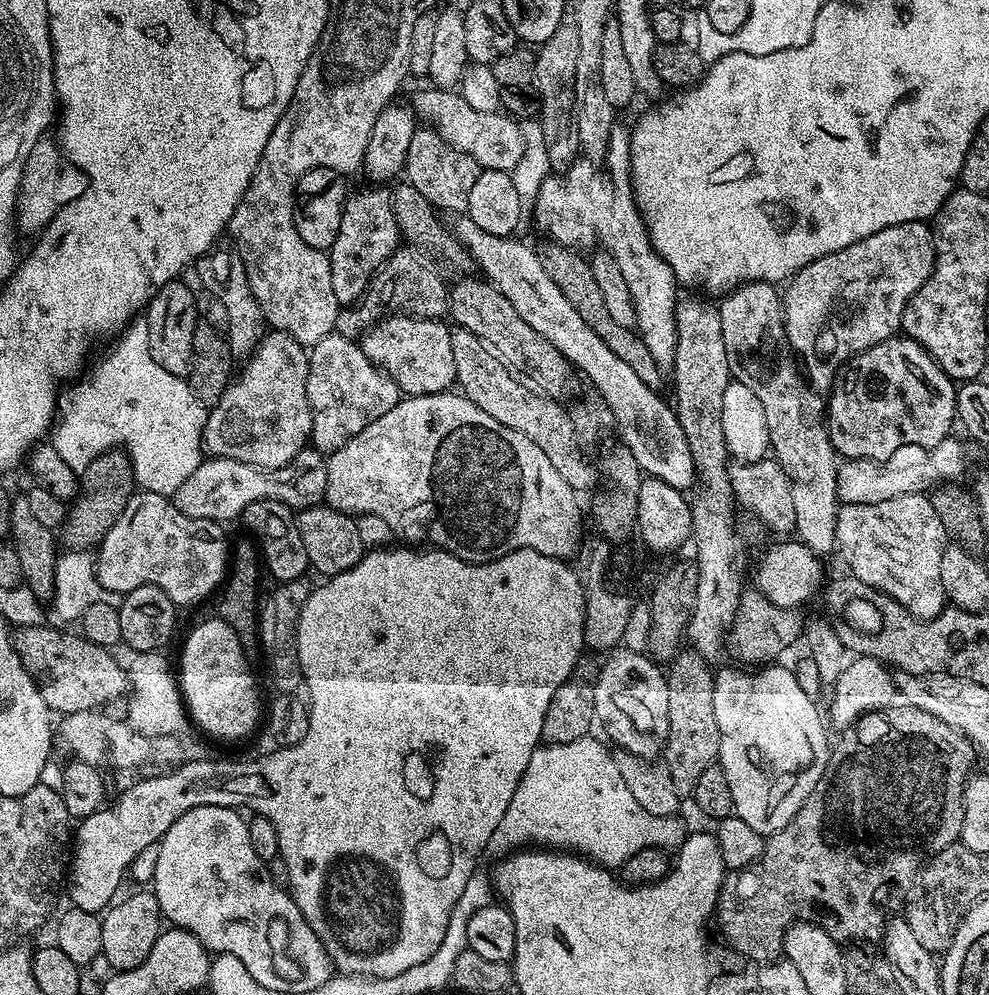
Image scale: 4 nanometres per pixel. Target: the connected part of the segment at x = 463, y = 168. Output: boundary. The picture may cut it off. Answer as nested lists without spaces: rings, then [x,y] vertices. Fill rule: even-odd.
[[[427,126],[417,127],[414,138],[410,138],[410,150],[406,154],[403,175],[407,183],[412,184],[414,190],[418,190],[418,194],[422,194],[422,198],[430,201],[433,208],[437,210],[445,208],[448,212],[456,212],[455,214],[467,213],[470,189],[474,186],[474,182],[478,182],[481,171],[480,164],[474,162],[474,158],[470,158],[464,152],[454,150],[454,146],[447,144],[437,132]]]

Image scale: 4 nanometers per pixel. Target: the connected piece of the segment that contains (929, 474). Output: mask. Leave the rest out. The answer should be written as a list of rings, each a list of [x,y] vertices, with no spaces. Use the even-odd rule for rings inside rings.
[[[949,436],[933,448],[907,444],[894,450],[888,460],[844,460],[837,470],[837,494],[844,504],[873,504],[911,492],[924,494],[937,484],[961,479],[972,462],[973,450],[965,439]]]

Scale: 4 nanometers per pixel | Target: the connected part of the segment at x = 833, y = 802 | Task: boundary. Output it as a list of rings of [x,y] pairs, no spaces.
[[[889,706],[881,711],[867,712],[859,717],[851,730],[843,733],[844,741],[840,745],[835,745],[834,751],[831,753],[828,761],[828,768],[822,774],[822,778],[818,782],[818,786],[814,786],[814,790],[806,798],[806,802],[798,810],[798,814],[794,814],[794,818],[786,826],[782,826],[782,830],[778,830],[773,836],[767,837],[764,841],[764,853],[760,855],[760,859],[750,868],[741,868],[739,870],[732,870],[725,875],[724,885],[720,888],[720,897],[716,903],[716,910],[714,913],[715,919],[720,919],[720,928],[724,931],[727,947],[733,948],[735,952],[739,952],[744,957],[745,961],[752,962],[757,960],[757,965],[763,966],[769,962],[775,962],[781,959],[784,950],[784,935],[786,930],[794,922],[811,922],[813,924],[820,925],[821,928],[825,928],[830,934],[830,938],[834,938],[837,942],[845,942],[844,940],[876,940],[879,941],[884,935],[884,929],[890,919],[888,908],[896,908],[900,904],[900,899],[911,890],[912,887],[917,887],[918,877],[921,875],[922,869],[925,867],[926,858],[931,858],[943,848],[948,848],[951,844],[957,843],[961,839],[961,832],[963,830],[964,822],[964,786],[968,783],[970,773],[973,771],[972,768],[972,756],[973,753],[970,751],[969,741],[965,740],[964,736],[960,732],[956,732],[950,726],[946,726],[946,722],[942,722],[942,718],[934,718],[933,714],[928,714],[925,710],[911,708],[909,706],[901,706],[902,708],[896,708],[897,706]]]

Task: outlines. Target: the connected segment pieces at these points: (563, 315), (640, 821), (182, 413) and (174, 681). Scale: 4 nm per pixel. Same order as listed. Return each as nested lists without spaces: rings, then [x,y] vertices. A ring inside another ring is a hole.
[[[461,215],[454,224],[456,237],[462,247],[472,255],[472,263],[481,268],[483,279],[493,284],[500,291],[502,298],[518,310],[519,316],[546,338],[550,346],[554,346],[572,363],[573,369],[581,377],[586,376],[593,384],[595,395],[610,406],[618,425],[618,435],[634,454],[634,462],[638,462],[641,473],[653,480],[661,480],[674,486],[679,492],[687,493],[688,487],[696,484],[696,467],[694,454],[690,454],[690,442],[686,442],[686,434],[682,434],[682,426],[676,417],[676,409],[659,395],[657,389],[646,386],[586,322],[578,315],[578,310],[566,302],[566,294],[554,286],[554,278],[546,274],[537,249],[527,248],[522,241],[512,236],[499,236],[483,231],[477,223],[467,216]]]
[[[587,735],[578,742],[536,747],[510,806],[506,806],[506,814],[502,814],[502,822],[490,834],[491,855],[503,858],[525,846],[539,846],[567,850],[616,870],[640,850],[676,850],[683,845],[686,829],[681,817],[655,816],[650,810],[642,810],[618,770],[615,755],[592,739]]]
[[[133,319],[116,342],[93,370],[92,380],[77,379],[65,387],[69,387],[65,392],[63,389],[59,393],[58,423],[51,429],[50,443],[75,470],[88,468],[94,458],[122,446],[132,463],[133,481],[141,489],[171,497],[200,465],[204,423],[208,420],[209,409],[192,393],[185,377],[170,374],[154,362],[148,345],[147,319]]]
[[[127,646],[115,649],[114,655],[118,666],[124,668],[130,685],[128,715],[126,721],[133,730],[148,737],[176,736],[183,737],[190,728],[190,717],[186,711],[184,697],[180,691],[177,673],[168,665],[163,651],[139,652]]]

